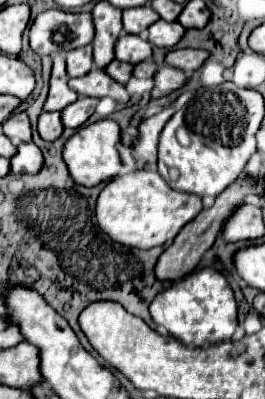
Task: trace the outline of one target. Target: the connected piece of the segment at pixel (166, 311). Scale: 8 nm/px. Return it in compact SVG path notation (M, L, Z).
M213 267L193 271L183 279L155 295L149 307L151 319L163 325L175 339L191 347L203 347L205 343L221 343L233 337L237 329L237 301L227 279Z

